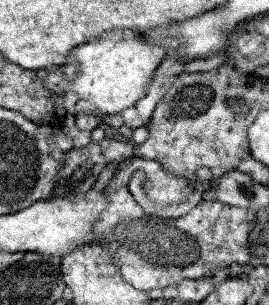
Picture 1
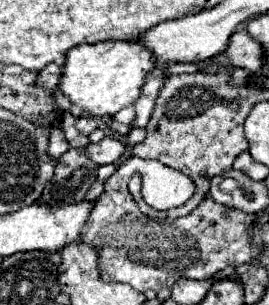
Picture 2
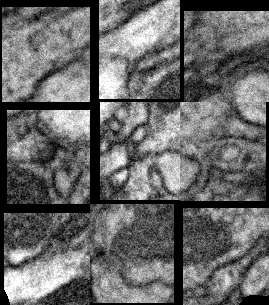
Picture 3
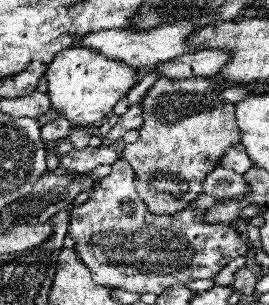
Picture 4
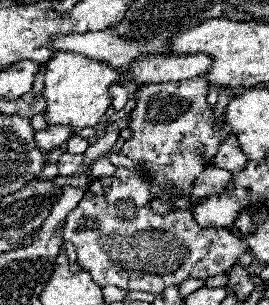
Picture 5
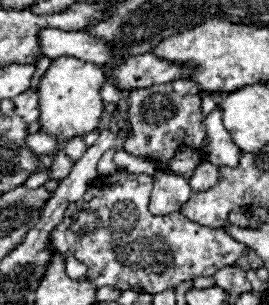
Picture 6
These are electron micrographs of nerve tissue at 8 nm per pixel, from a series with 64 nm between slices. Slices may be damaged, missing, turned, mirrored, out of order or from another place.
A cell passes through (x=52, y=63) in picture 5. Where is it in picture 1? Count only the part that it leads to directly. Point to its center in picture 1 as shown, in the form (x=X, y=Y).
(x=114, y=71)

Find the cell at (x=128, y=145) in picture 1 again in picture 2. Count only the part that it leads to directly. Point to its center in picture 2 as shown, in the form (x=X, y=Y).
(x=109, y=151)

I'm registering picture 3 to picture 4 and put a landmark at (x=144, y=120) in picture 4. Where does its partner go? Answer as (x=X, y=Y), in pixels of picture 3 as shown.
(x=144, y=115)

